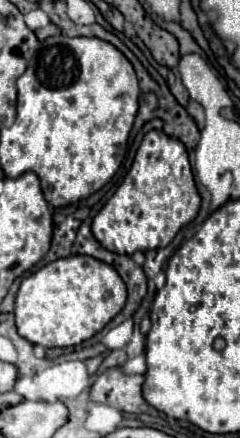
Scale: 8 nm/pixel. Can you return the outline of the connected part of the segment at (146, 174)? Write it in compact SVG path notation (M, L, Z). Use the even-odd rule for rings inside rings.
M150 130L140 144L124 182L114 192L114 196L104 204L104 208L94 216L92 234L106 250L118 252L118 254L134 254L138 250L146 252L152 248L164 248L174 240L180 228L184 228L188 222L196 218L198 208L200 208L200 194L194 184L194 176L192 176L190 162L188 162L188 152L184 144L176 138L166 136L164 132Z

